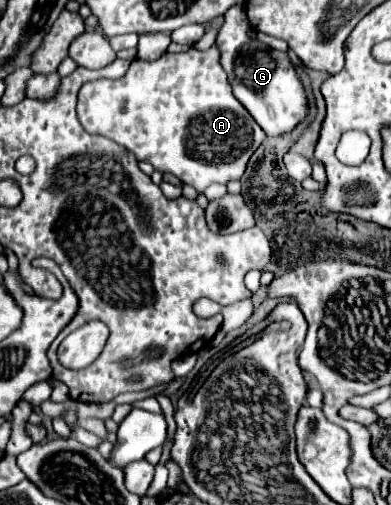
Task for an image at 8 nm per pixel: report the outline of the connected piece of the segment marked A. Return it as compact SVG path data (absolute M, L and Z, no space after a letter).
M212 46L210 50L196 50L196 48L190 48L186 52L178 52L178 54L162 54L158 60L134 60L128 68L128 72L120 78L120 80L94 80L94 82L86 82L82 88L80 88L80 94L78 94L78 118L80 118L80 124L84 126L86 132L90 134L98 134L98 136L106 136L114 142L118 142L120 146L124 146L126 150L130 150L138 162L150 162L154 166L154 170L158 172L170 172L174 174L176 178L180 178L184 184L188 186L194 186L198 192L204 192L210 184L214 182L220 182L220 184L228 184L230 180L240 180L244 170L246 170L246 164L250 160L250 156L256 152L256 148L264 142L266 134L262 132L262 128L254 122L254 118L248 114L248 110L236 100L236 96L232 94L232 86L230 86L230 80L220 64L220 50L218 46Z

